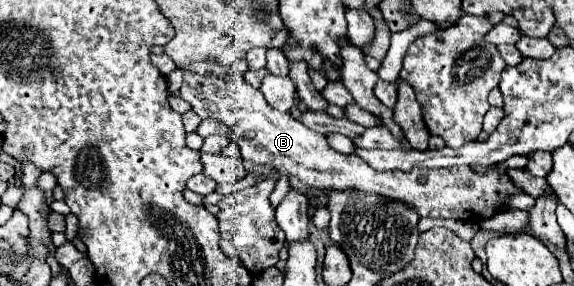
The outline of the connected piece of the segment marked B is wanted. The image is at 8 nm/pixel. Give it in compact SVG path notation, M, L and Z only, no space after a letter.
M216 60L194 62L188 66L188 70L180 70L184 72L186 82L186 86L180 88L180 98L190 102L192 110L202 120L216 120L226 128L228 138L240 146L246 166L272 166L280 174L296 176L304 184L310 184L318 190L360 190L366 194L378 194L388 200L404 202L422 218L454 218L462 222L486 220L496 212L502 212L510 196L522 192L522 188L514 184L506 170L498 170L498 164L486 168L482 174L470 166L378 172L376 168L370 168L370 164L366 164L362 158L346 156L330 148L324 134L306 128L292 114L282 114L270 108L260 88L246 84L242 72L216 64Z

